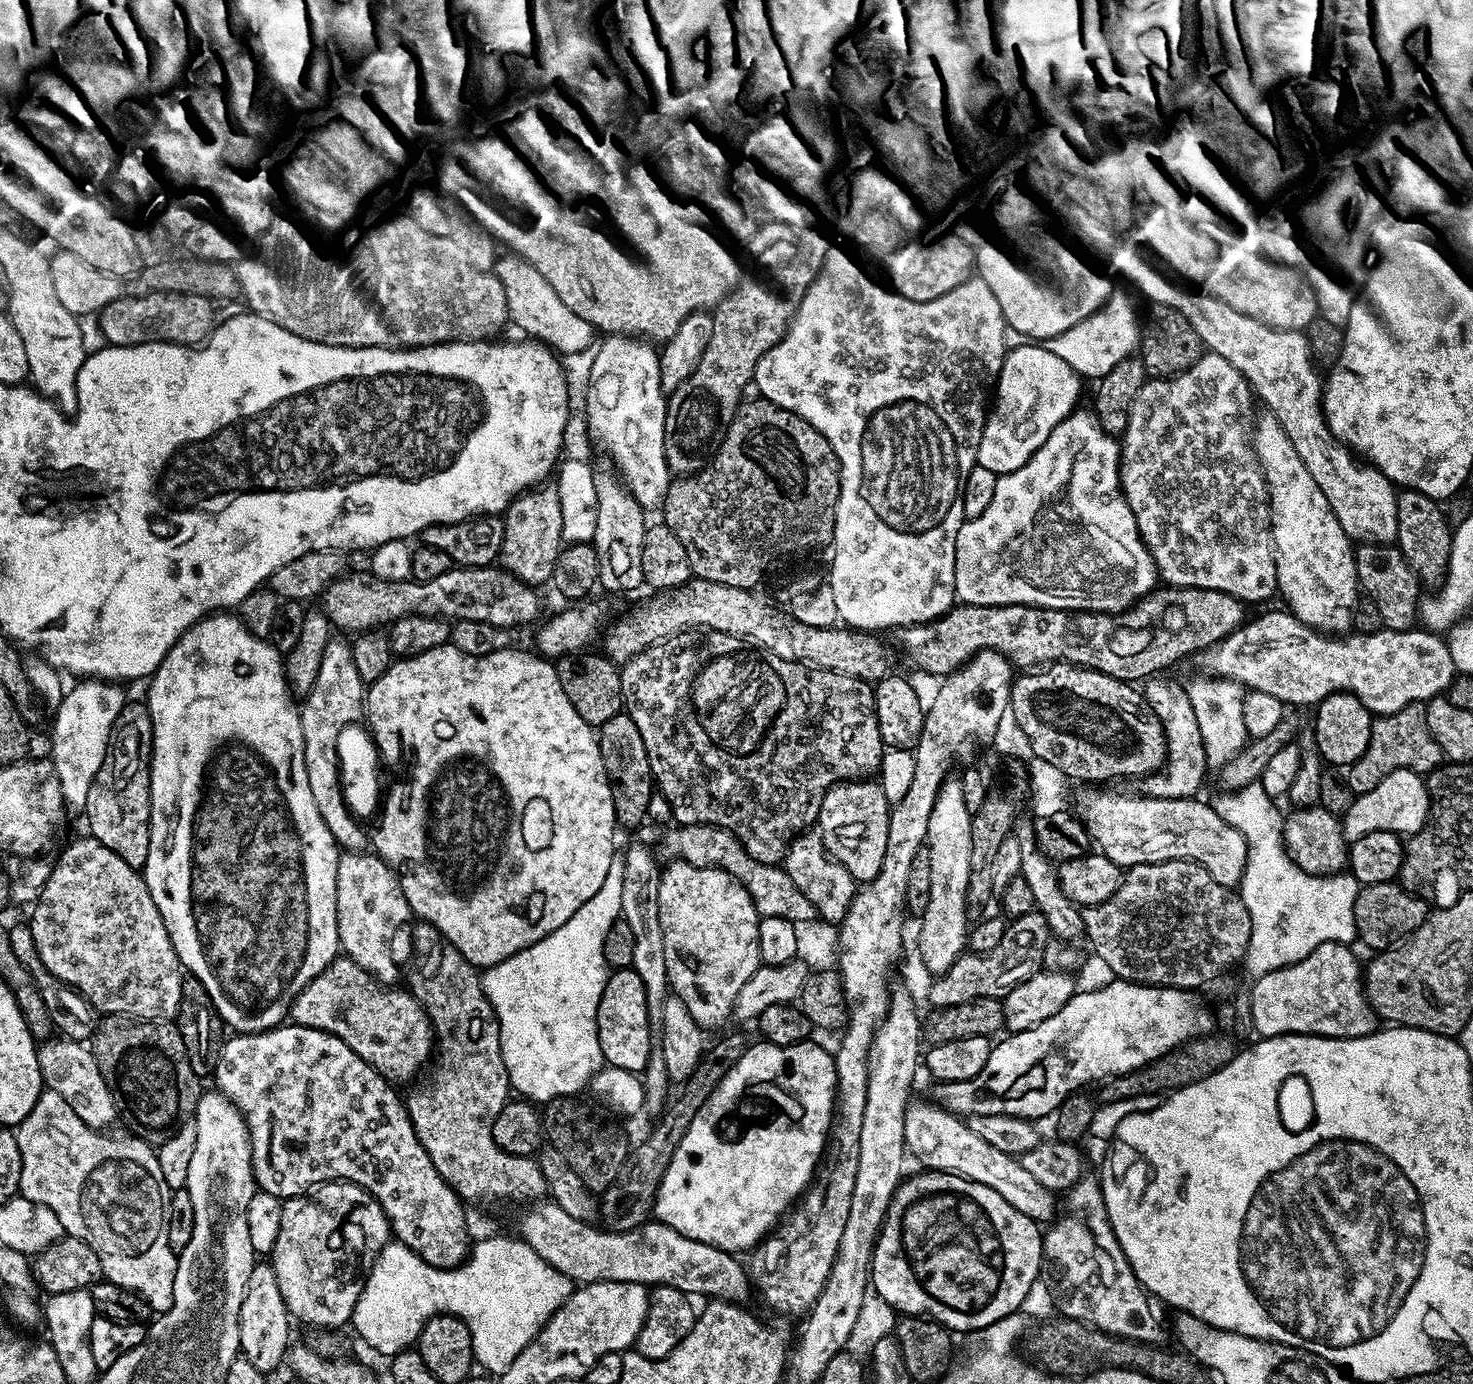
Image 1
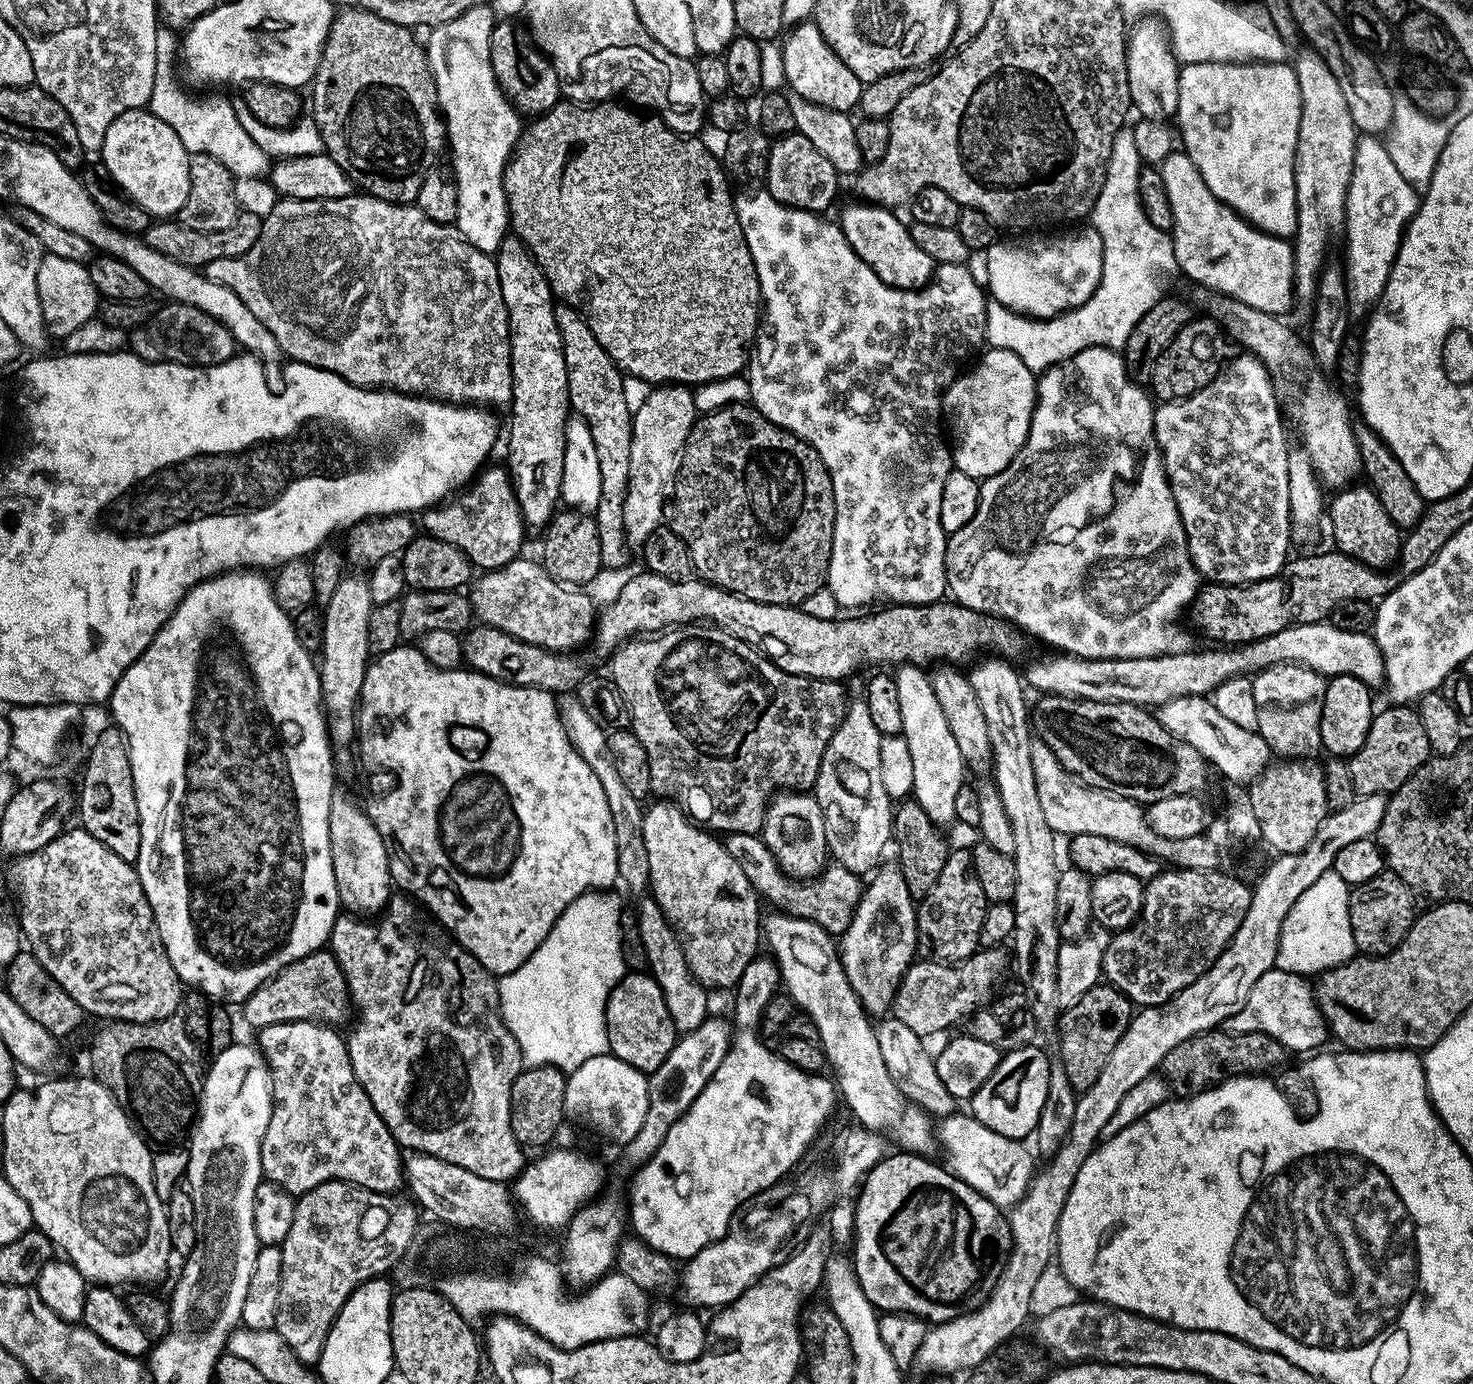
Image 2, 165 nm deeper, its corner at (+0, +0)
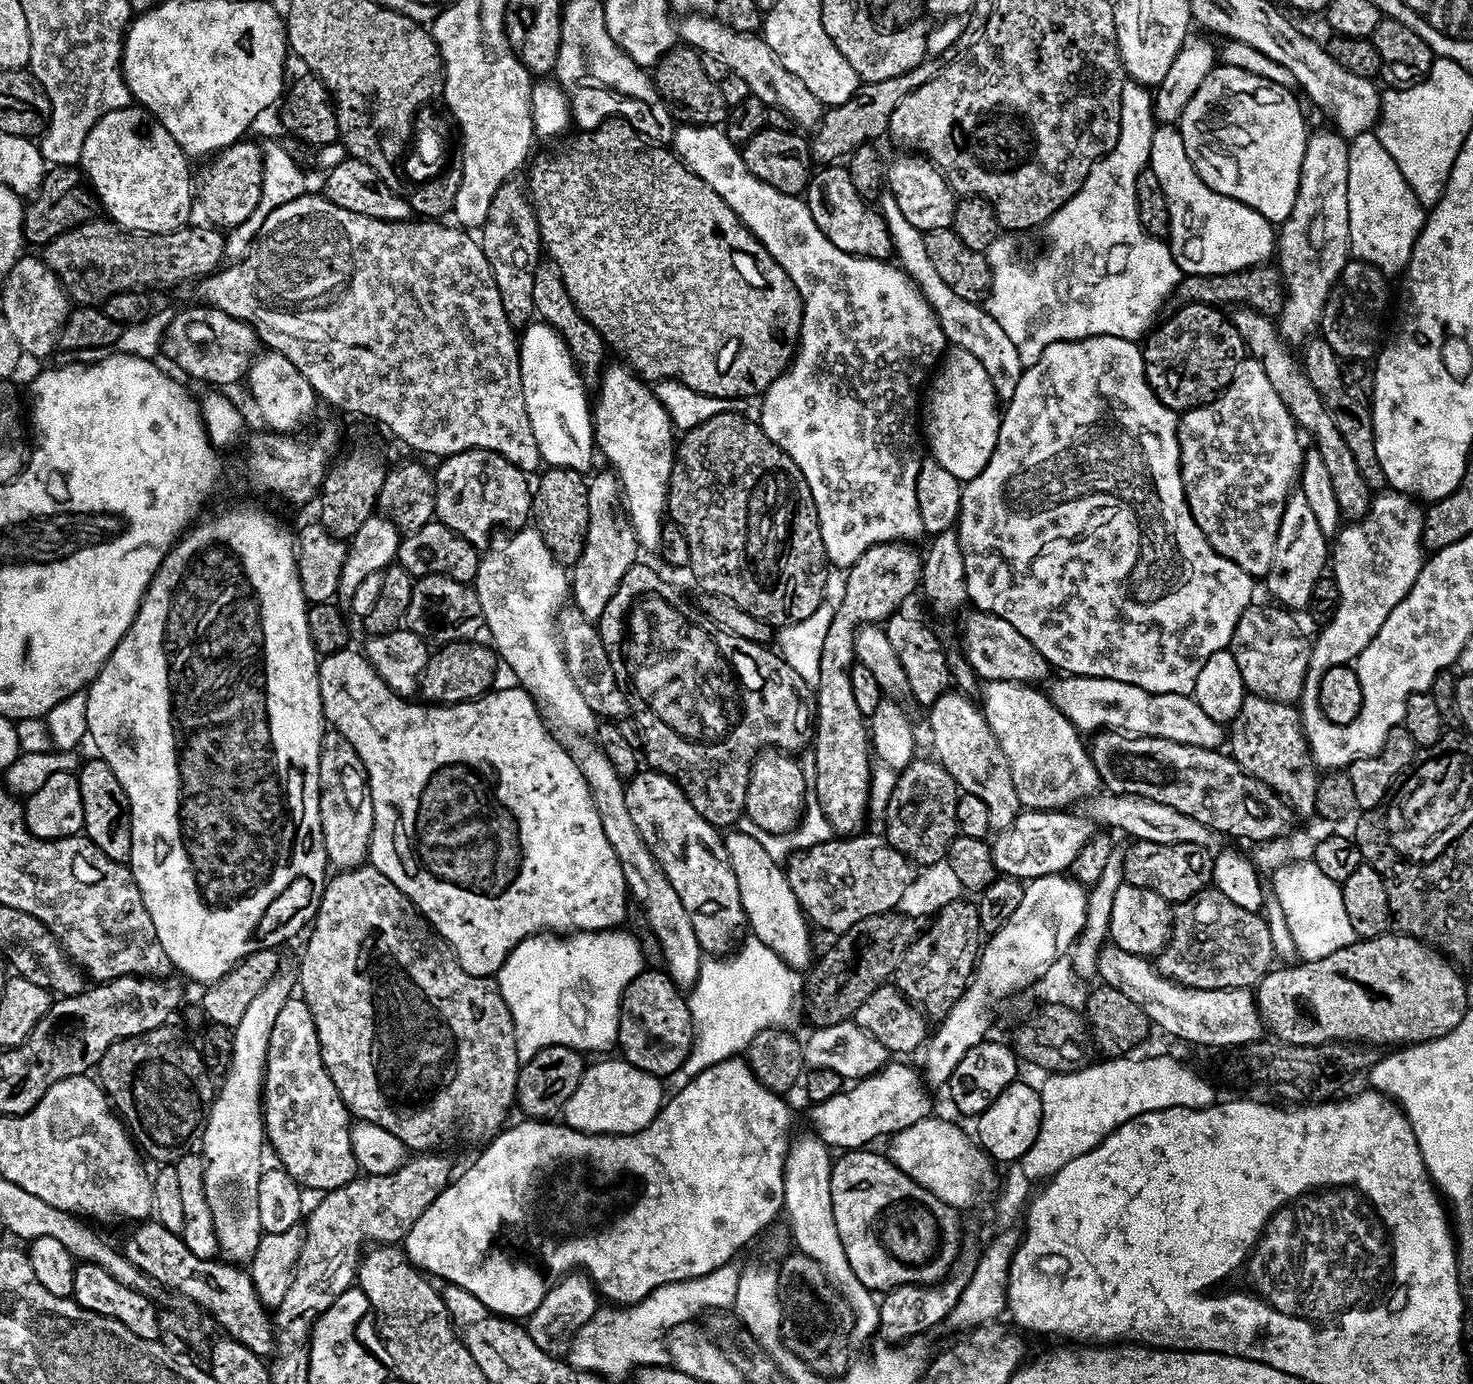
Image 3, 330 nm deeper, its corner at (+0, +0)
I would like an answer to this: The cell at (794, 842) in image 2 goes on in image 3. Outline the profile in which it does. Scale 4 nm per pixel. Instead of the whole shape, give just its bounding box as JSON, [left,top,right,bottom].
[744,750,810,836]

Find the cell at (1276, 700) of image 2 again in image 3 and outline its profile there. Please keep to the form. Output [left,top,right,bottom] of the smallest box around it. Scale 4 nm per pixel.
[1230,603,1312,704]

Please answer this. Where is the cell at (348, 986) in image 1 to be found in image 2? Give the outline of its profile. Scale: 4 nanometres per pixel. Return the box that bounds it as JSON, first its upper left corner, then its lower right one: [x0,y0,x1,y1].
[243,951,350,1030]

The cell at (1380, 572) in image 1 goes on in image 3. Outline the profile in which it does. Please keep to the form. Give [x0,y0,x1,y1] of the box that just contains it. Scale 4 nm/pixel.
[1230,306,1373,522]

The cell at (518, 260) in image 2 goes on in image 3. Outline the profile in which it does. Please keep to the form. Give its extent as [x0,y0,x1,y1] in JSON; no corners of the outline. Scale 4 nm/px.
[478,178,542,330]

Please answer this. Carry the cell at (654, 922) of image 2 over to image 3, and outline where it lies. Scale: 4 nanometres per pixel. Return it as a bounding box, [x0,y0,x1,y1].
[575,748,702,989]

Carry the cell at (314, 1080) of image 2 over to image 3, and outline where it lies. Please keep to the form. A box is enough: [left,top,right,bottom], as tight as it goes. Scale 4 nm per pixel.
[262,998,358,1194]

